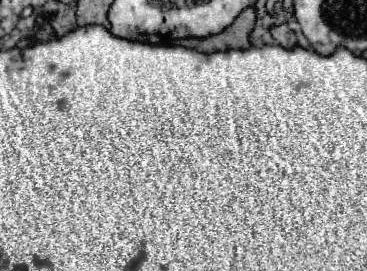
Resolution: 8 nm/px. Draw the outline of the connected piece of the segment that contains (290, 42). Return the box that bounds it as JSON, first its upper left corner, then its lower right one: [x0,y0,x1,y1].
[272,25,298,49]

